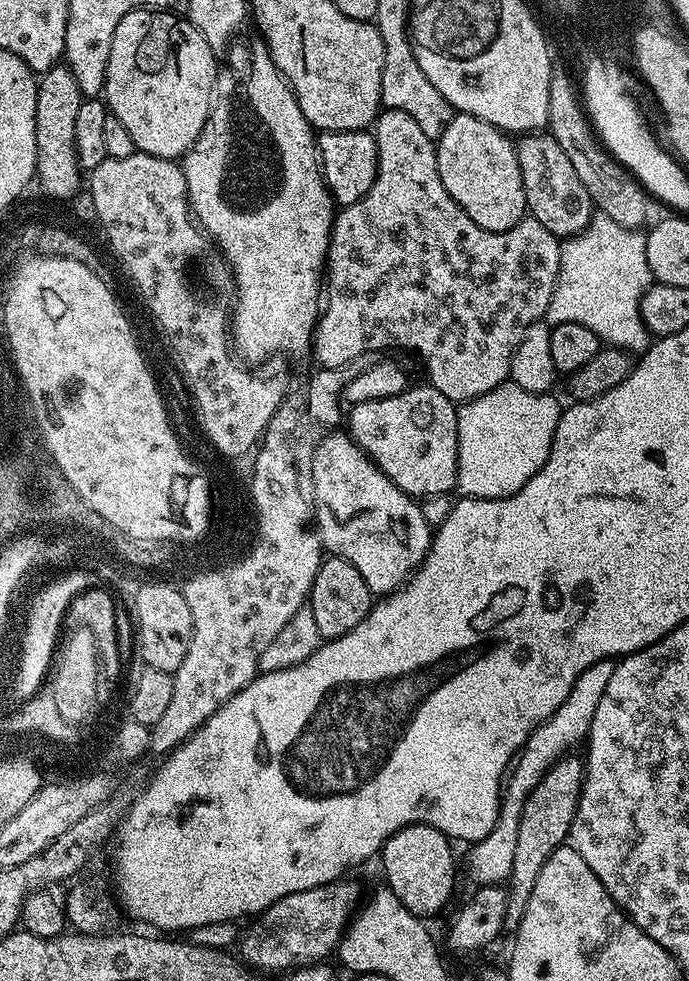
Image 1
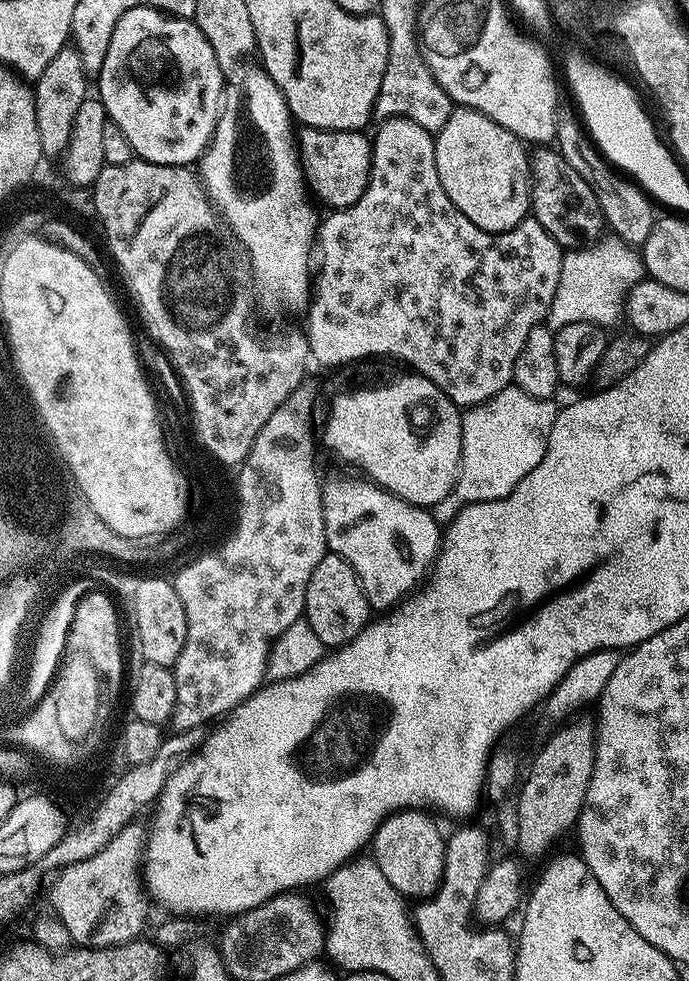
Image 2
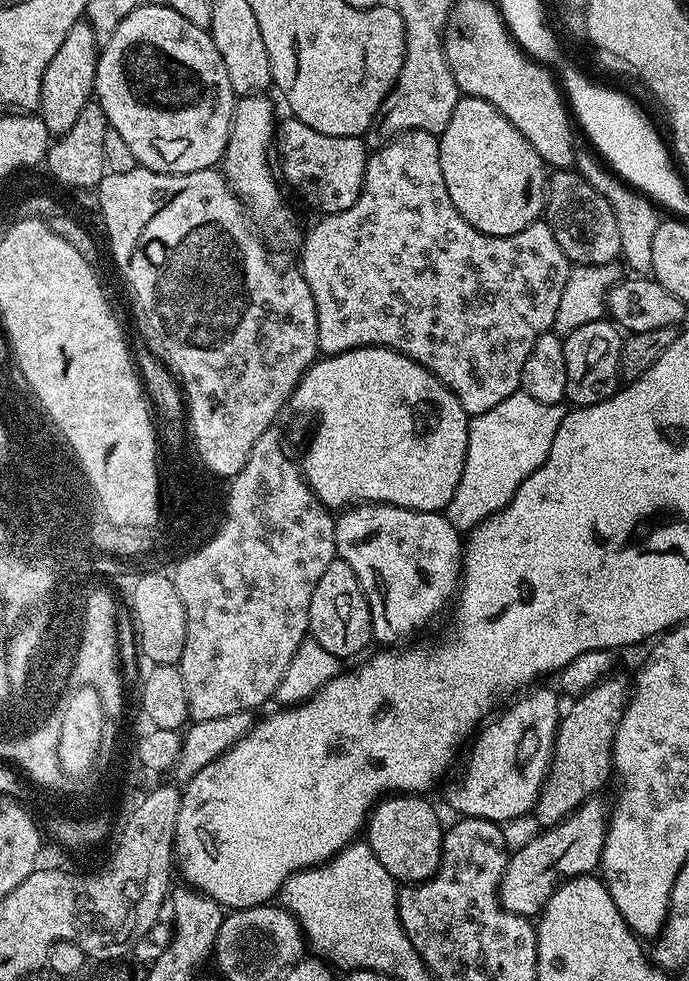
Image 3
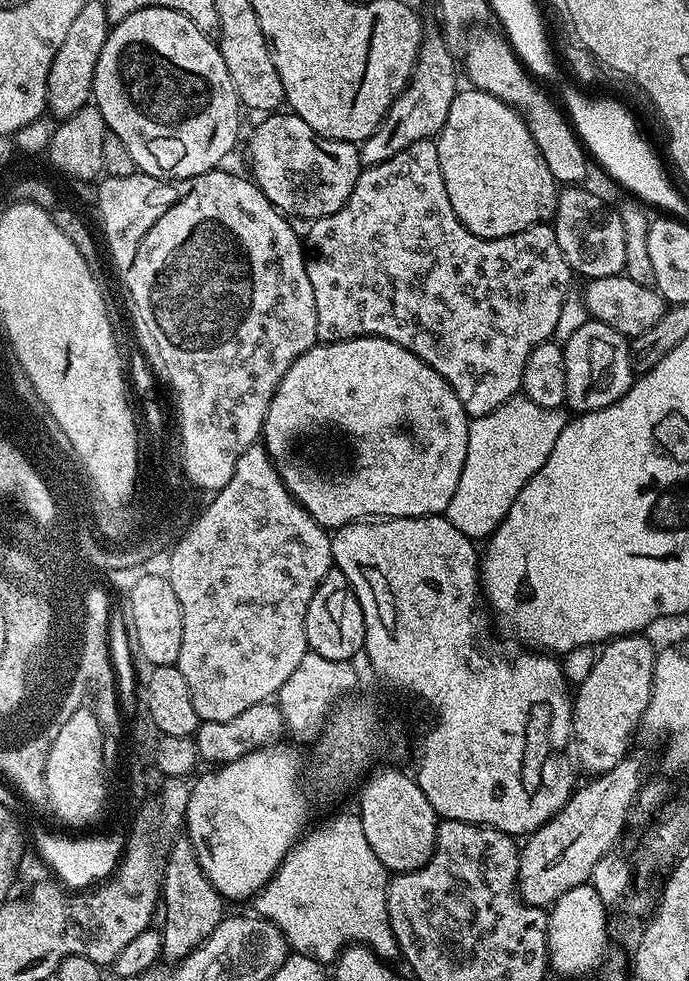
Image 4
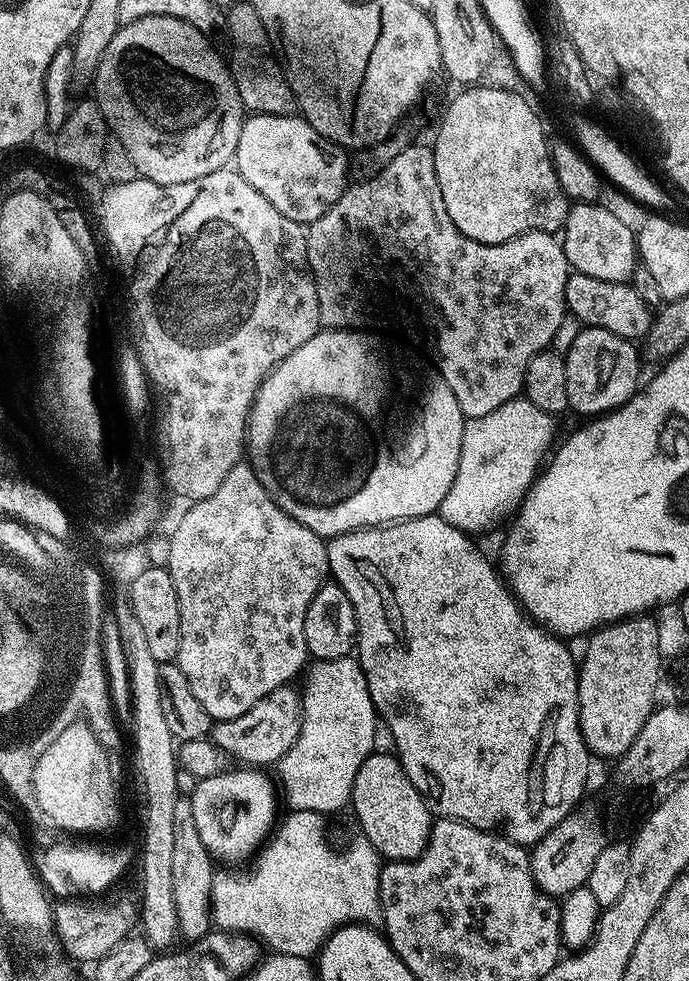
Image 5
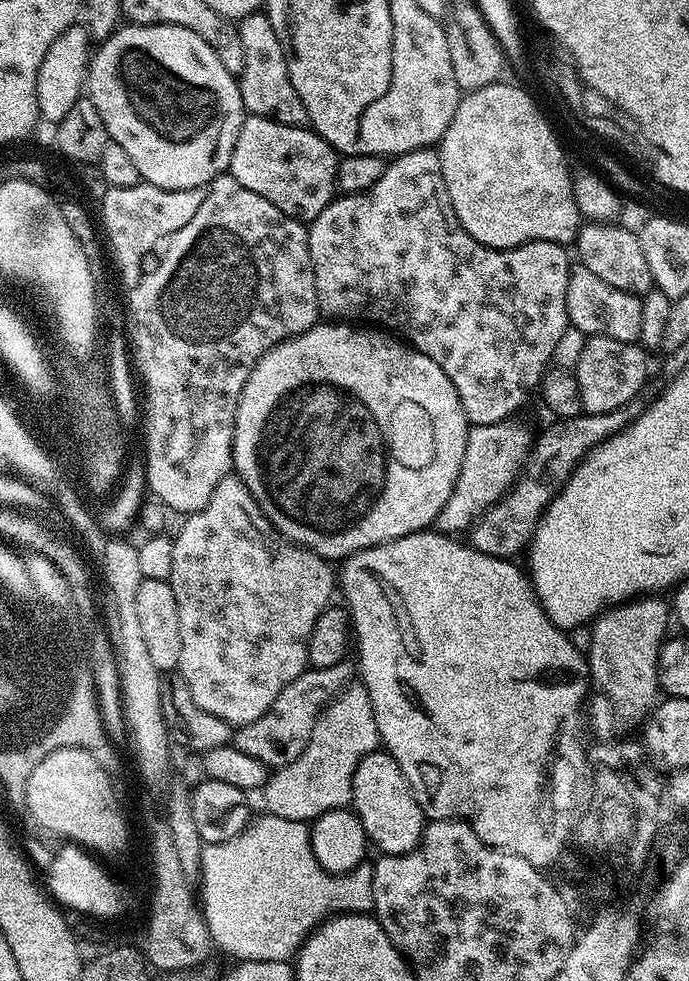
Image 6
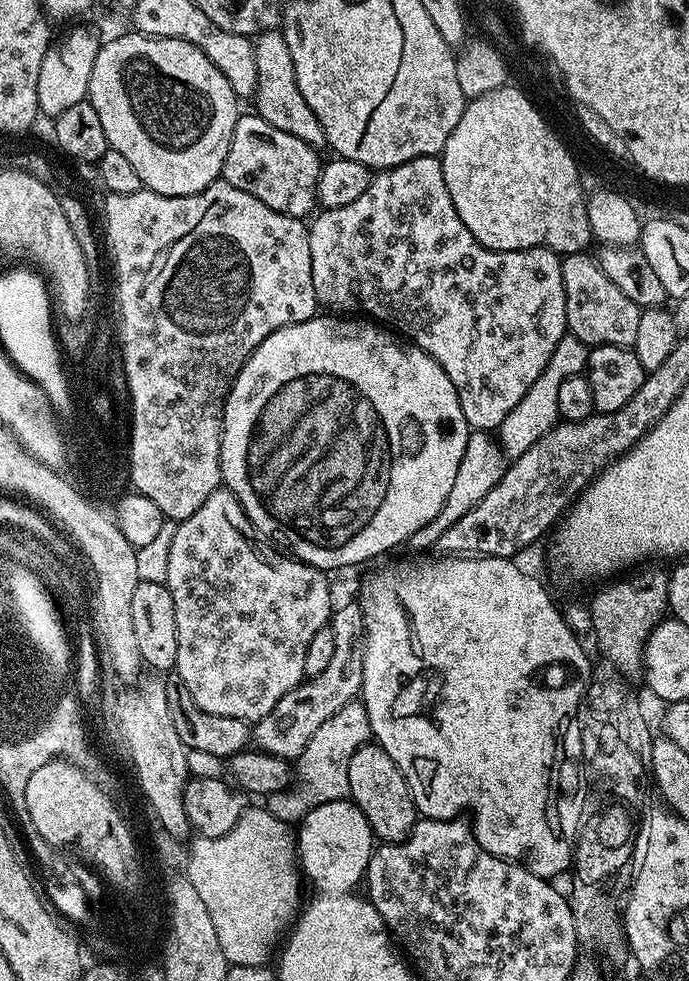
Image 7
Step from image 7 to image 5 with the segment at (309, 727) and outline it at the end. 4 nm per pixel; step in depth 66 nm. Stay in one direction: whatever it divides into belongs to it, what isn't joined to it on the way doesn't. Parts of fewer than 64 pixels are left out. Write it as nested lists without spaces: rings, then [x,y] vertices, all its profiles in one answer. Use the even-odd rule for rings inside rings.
[[[285,686],[274,690],[262,698],[238,718],[218,720],[213,723],[210,739],[218,750],[222,750],[229,761],[237,760],[237,765],[251,766],[264,770],[276,766],[299,738],[301,721],[301,693]]]

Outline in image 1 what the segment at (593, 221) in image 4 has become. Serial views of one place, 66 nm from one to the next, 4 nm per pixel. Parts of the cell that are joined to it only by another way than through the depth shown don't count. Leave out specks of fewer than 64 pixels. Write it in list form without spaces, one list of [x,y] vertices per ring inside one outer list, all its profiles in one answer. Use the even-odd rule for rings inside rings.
[[[524,134],[515,141],[515,146],[531,219],[542,222],[542,226],[558,238],[577,236],[587,230],[594,215],[590,194],[582,186],[581,179],[555,138],[549,134]]]

